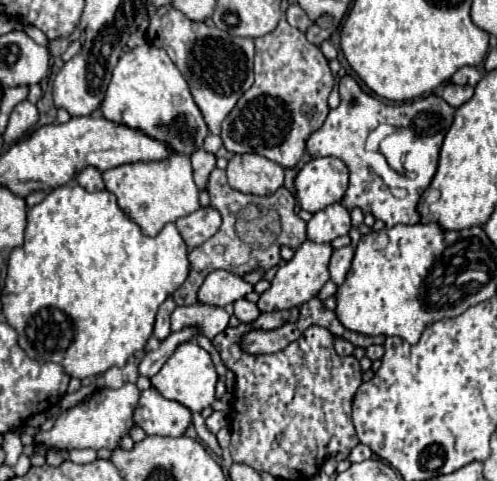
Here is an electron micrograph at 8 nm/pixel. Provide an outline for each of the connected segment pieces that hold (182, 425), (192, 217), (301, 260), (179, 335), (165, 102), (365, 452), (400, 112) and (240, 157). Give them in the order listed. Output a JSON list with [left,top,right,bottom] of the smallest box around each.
[[133,388,191,436],[175,208,221,250],[257,240,331,312],[139,328,199,378],[99,44,209,156],[349,444,373,462],[307,74,455,228],[227,154,283,196]]

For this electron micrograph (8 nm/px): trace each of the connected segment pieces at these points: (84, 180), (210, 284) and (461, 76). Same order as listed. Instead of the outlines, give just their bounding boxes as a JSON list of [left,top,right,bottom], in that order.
[[77,166,105,192],[197,270,253,306],[451,66,481,87]]

